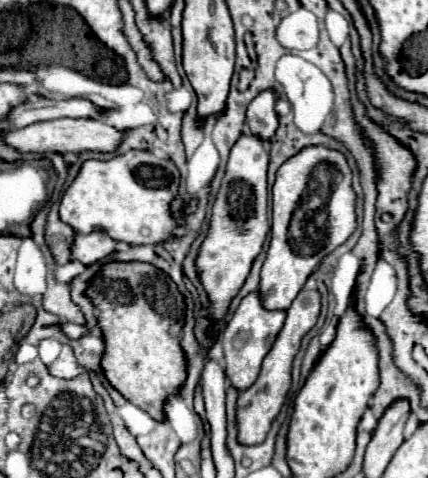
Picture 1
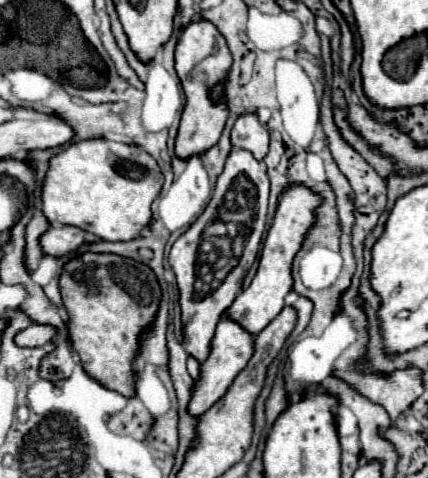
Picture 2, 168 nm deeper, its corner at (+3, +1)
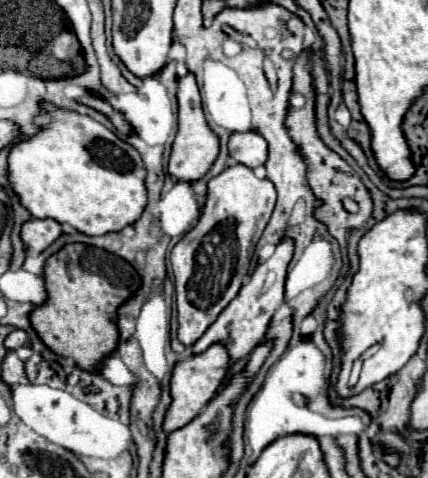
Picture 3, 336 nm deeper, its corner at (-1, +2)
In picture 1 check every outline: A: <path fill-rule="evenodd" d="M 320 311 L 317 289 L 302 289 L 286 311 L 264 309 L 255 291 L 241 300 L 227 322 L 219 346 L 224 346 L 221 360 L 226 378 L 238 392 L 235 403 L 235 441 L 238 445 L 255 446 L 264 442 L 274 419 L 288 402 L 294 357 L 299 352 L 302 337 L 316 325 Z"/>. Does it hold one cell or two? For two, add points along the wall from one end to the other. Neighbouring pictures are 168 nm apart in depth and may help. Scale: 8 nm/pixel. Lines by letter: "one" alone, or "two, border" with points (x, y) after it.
A: two, border (285, 311), (282, 324), (261, 361), (257, 376), (248, 387), (238, 393)

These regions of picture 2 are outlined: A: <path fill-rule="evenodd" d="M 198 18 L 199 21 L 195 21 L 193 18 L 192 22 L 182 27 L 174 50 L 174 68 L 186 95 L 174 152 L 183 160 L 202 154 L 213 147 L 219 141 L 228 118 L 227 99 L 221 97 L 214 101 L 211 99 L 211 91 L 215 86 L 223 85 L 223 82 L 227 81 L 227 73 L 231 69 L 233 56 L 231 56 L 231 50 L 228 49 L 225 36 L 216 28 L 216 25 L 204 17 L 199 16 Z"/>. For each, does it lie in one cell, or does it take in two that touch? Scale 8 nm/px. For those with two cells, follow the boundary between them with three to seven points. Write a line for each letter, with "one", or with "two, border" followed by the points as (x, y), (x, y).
A: one

